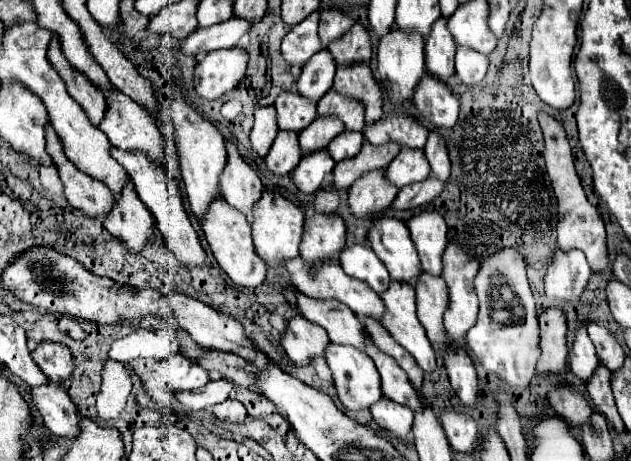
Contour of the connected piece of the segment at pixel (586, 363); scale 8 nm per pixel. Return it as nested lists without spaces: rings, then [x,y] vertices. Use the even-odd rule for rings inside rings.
[[[579,327],[575,341],[573,341],[573,347],[569,349],[569,365],[571,365],[571,369],[577,375],[581,385],[585,385],[587,379],[593,375],[597,363],[599,361],[595,355],[595,347],[587,335],[587,329]]]

